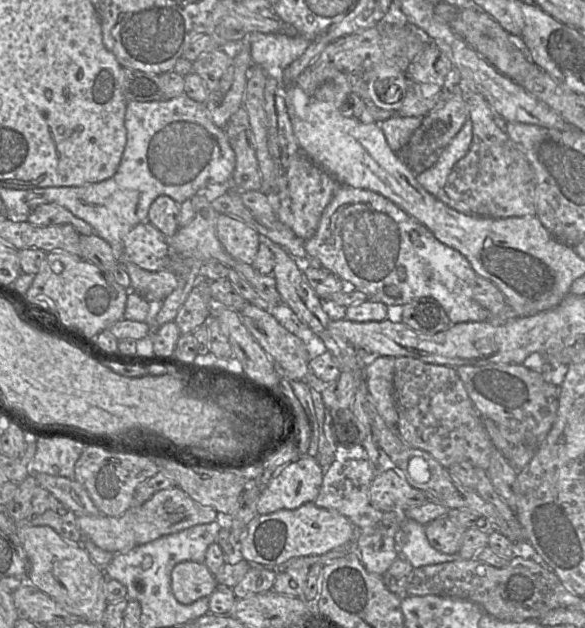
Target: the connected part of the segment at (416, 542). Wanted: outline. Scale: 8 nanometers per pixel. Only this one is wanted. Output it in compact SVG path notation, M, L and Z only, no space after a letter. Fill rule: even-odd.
M406 519L400 530L403 532L403 547L399 558L404 558L415 568L465 560L457 554L445 554L434 549L425 534L425 525L413 519Z

